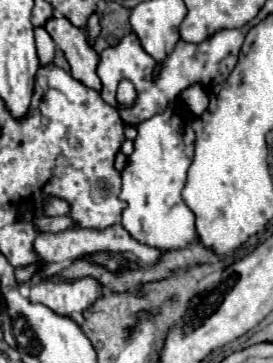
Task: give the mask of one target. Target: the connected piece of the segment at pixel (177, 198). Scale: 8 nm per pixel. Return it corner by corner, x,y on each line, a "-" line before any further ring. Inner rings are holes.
176,99
168,103
164,113
138,123
136,131
134,151
122,169
122,191
118,195
128,205
122,213
122,227
136,241
160,251
186,247
196,235
194,213
182,199
186,171
194,157
192,117

